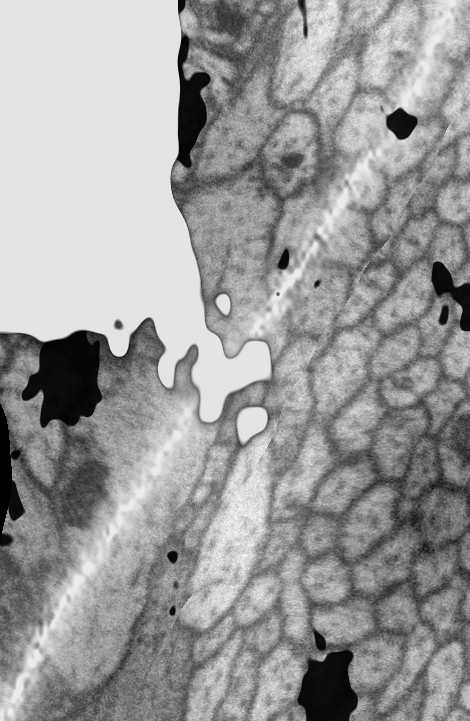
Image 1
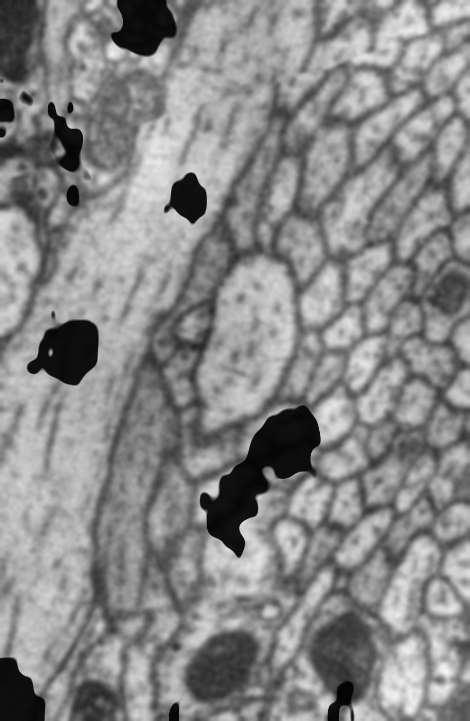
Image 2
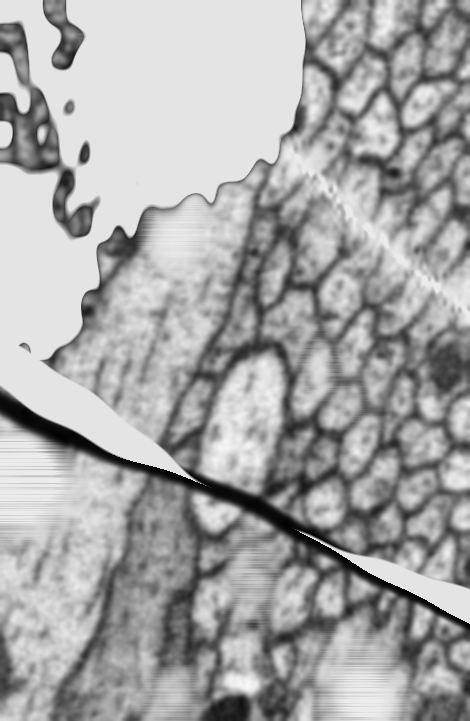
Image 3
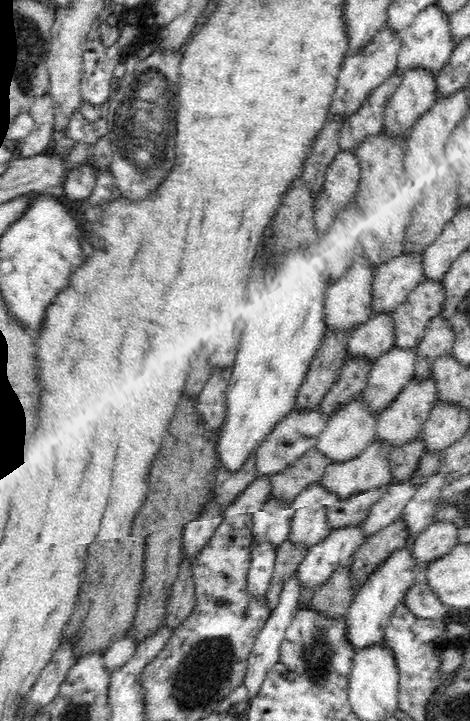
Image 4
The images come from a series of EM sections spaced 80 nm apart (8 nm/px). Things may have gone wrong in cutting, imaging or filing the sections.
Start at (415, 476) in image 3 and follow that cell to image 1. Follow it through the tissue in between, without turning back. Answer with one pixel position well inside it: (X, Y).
(431, 572)

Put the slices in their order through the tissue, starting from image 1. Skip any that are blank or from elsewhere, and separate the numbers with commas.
1, 3, 4, 2

